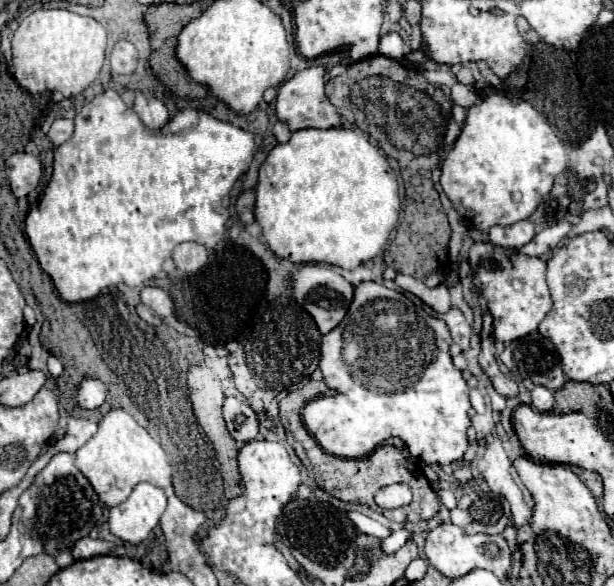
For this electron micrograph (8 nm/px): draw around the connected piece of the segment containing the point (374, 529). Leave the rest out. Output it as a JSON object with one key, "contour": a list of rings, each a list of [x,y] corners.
{"contour":[[[349,511],[347,512],[347,516],[356,526],[357,530],[361,531],[362,533],[369,534],[381,539],[381,536],[388,536],[391,532],[388,528],[378,524],[375,522],[375,520],[357,511]]]}

